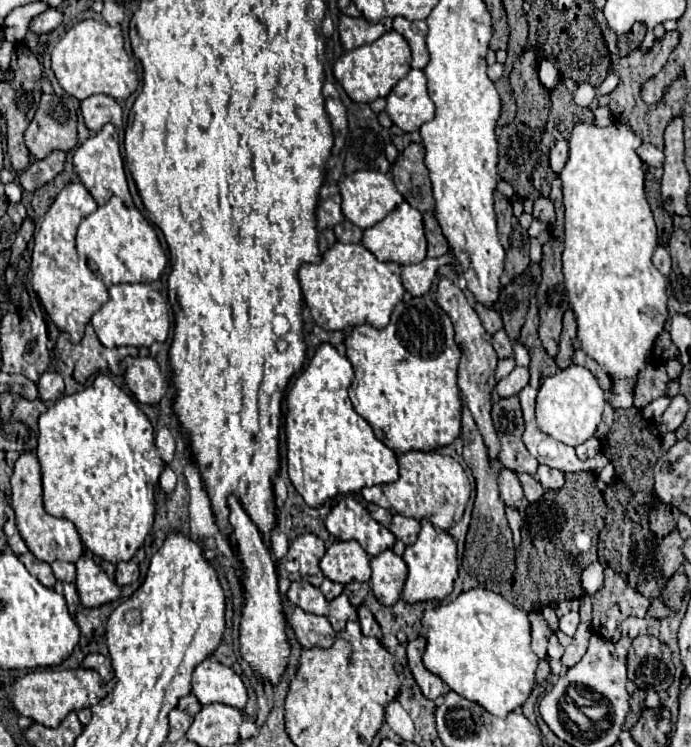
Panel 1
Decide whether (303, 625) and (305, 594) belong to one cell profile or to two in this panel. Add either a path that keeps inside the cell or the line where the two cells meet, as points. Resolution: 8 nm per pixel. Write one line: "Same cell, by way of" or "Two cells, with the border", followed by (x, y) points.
Two cells, with the border (293, 607), (300, 607), (302, 608), (302, 610), (304, 610), (304, 612), (309, 612), (310, 614), (317, 614), (318, 616), (327, 615)

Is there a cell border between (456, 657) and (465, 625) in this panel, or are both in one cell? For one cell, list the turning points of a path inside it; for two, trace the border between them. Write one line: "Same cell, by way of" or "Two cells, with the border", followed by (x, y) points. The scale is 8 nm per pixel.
Same cell, by way of (458, 657)

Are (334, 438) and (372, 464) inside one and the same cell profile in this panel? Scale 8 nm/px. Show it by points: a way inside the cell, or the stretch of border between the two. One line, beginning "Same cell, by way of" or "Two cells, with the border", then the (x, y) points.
Same cell, by way of (349, 460)

